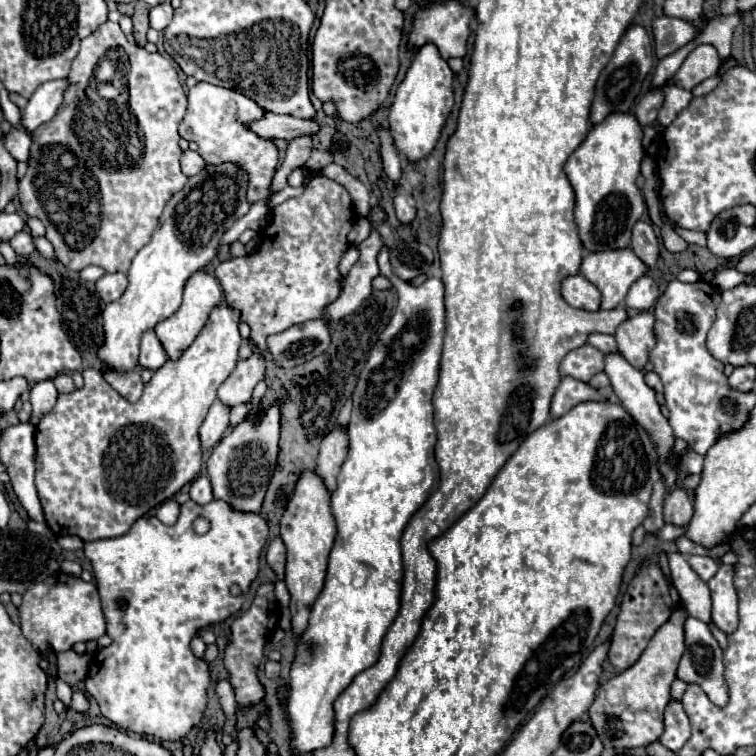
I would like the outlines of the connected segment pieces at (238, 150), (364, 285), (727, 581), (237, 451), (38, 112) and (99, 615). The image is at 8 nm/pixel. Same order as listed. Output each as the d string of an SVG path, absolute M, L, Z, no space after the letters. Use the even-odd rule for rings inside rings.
M197 82L189 94L187 94L187 112L179 126L179 134L185 140L195 140L199 144L199 154L207 164L223 164L233 162L239 168L247 172L247 202L255 204L259 200L265 200L271 196L273 176L277 172L279 164L279 152L273 140L261 138L255 134L249 124L261 120L265 116L265 110L245 94L221 88L209 82Z
M373 230L371 236L359 244L361 256L355 262L355 266L349 270L339 298L335 302L327 304L323 310L321 318L327 320L331 326L337 324L339 320L343 320L345 316L349 316L351 312L355 312L359 308L359 304L371 294L371 280L379 274L377 254L379 254L381 244L383 244L383 240L377 234L377 230Z
M721 564L713 580L707 582L711 588L713 598L713 612L711 620L713 624L725 632L731 634L739 626L739 614L737 614L737 590L733 586L733 566Z
M275 400L269 408L265 408L259 416L259 420L251 420L249 416L239 422L215 448L213 454L207 460L207 474L211 478L213 484L213 496L221 498L229 504L233 504L233 508L243 510L243 512L259 512L263 498L265 498L265 490L267 484L275 472L277 466L277 456L279 456L279 436L281 436L281 400Z
M65 78L41 84L29 98L27 108L21 112L21 126L27 132L33 132L37 126L49 122L63 100L63 92L65 92Z
M67 574L53 576L51 580L29 588L29 592L23 594L19 616L25 638L33 644L35 650L41 650L43 654L47 654L47 648L53 648L53 652L71 650L75 642L97 640L105 634L105 618L97 586Z

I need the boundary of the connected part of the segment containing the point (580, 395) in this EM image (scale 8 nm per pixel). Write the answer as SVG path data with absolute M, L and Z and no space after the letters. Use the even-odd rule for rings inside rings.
M563 376L559 388L555 390L553 402L551 402L551 418L563 416L575 404L585 402L585 400L603 400L603 396L599 394L599 390L591 388L589 384L579 382L575 378L569 378L569 376Z

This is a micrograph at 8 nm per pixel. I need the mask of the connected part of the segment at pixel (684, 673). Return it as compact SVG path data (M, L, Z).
M687 618L685 622L685 654L679 662L677 676L687 682L687 684L697 684L701 690L709 696L709 700L717 706L725 706L729 702L729 686L725 682L725 666L723 666L723 650L719 648L715 636L709 630L709 624L697 620L697 618Z

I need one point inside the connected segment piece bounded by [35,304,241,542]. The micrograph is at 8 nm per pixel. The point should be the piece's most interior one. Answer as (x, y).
(94, 445)

